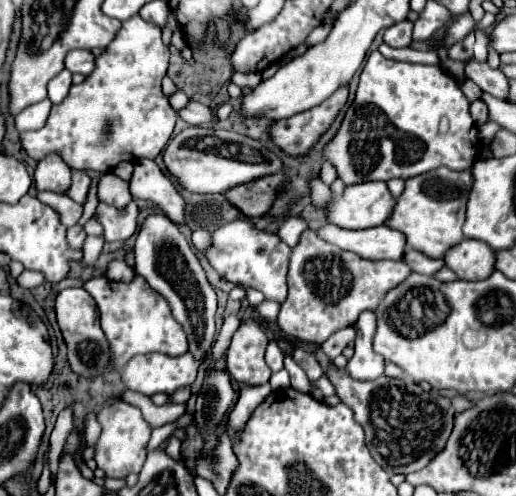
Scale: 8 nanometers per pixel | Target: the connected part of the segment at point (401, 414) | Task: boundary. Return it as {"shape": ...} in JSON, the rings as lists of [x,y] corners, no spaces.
{"shape":[[[332,367],[326,375],[336,387],[340,401],[354,411],[354,419],[364,427],[366,447],[386,473],[408,475],[424,469],[446,447],[454,429],[456,409],[452,401],[438,391],[426,391],[410,379],[394,379],[388,375],[362,383],[346,377],[344,369],[338,367]]]}

